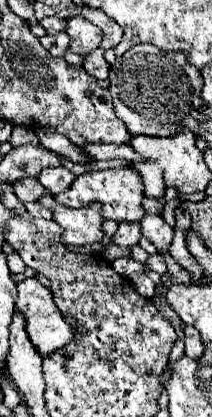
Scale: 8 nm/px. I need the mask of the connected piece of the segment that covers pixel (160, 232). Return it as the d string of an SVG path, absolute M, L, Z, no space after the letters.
M145 215L139 223L141 223L143 237L153 241L153 245L157 247L157 253L169 251L175 231L171 225L167 225L167 221L161 215Z

